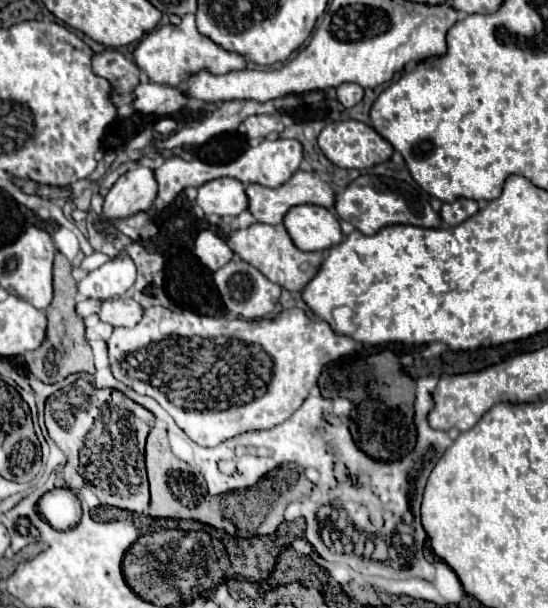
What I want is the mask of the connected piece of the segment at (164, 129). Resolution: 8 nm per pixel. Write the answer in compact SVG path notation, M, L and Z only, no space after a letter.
M162 117L162 119L158 119L158 123L154 125L154 129L160 133L160 135L170 135L170 133L174 133L178 128L178 122L174 121L172 117Z

